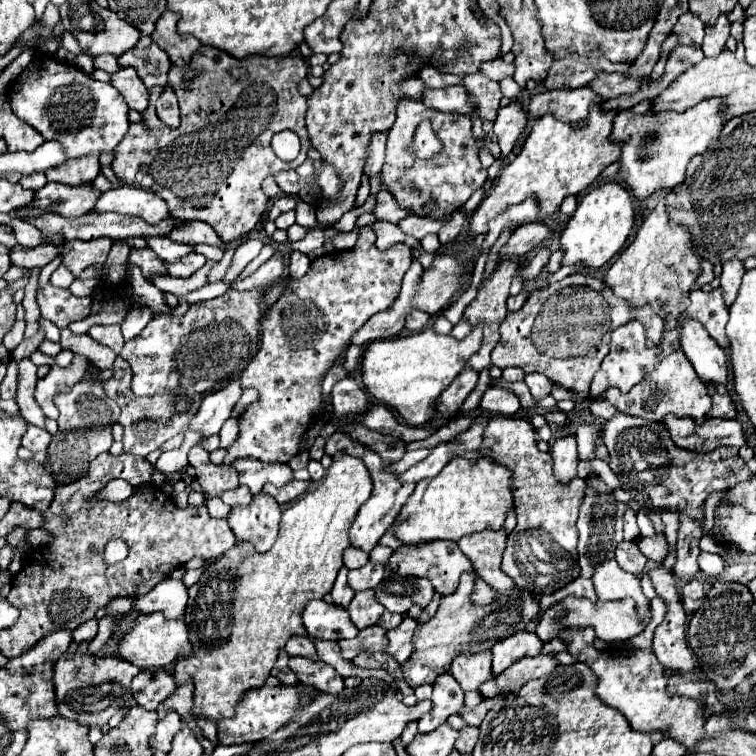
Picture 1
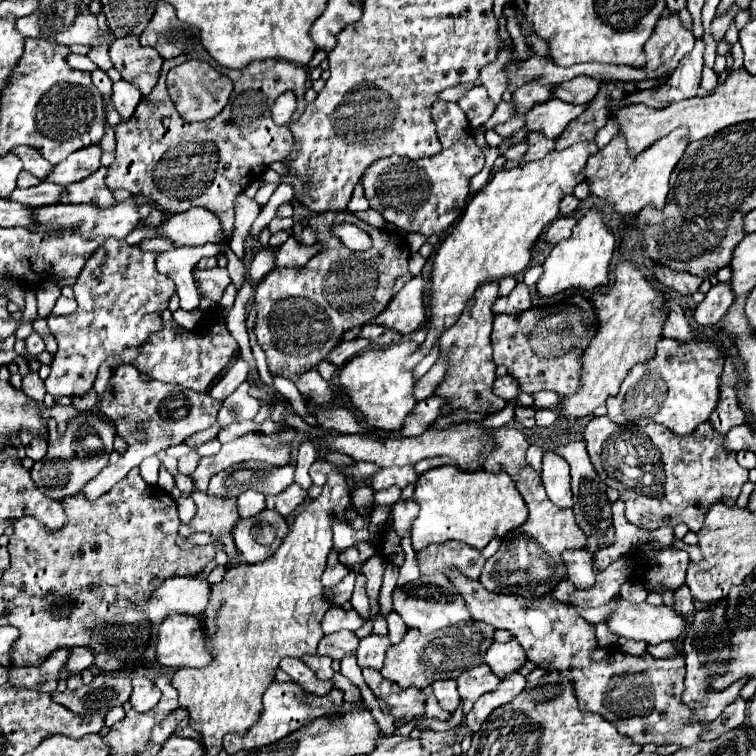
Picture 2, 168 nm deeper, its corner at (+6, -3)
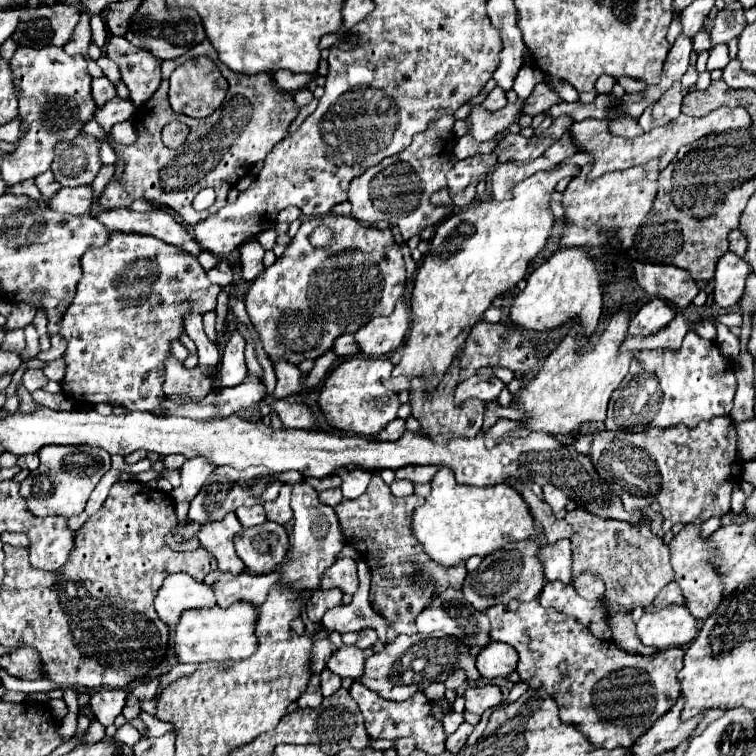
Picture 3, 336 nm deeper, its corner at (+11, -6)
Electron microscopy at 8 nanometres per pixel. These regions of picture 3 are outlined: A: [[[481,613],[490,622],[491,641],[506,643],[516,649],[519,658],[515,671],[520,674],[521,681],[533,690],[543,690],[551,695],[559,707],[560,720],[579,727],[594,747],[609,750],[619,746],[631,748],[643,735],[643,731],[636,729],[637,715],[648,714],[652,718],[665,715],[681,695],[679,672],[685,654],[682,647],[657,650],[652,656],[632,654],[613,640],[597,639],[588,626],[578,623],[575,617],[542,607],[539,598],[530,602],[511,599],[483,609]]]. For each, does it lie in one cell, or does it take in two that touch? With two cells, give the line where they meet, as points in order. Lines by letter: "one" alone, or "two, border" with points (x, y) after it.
A: one

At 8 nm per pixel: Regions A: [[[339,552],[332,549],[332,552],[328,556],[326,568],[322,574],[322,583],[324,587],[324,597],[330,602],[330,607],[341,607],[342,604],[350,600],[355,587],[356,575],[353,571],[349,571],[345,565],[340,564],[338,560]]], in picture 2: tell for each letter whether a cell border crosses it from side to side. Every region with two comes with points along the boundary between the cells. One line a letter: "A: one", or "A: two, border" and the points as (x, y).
A: two, border (350, 571), (332, 587), (324, 589)

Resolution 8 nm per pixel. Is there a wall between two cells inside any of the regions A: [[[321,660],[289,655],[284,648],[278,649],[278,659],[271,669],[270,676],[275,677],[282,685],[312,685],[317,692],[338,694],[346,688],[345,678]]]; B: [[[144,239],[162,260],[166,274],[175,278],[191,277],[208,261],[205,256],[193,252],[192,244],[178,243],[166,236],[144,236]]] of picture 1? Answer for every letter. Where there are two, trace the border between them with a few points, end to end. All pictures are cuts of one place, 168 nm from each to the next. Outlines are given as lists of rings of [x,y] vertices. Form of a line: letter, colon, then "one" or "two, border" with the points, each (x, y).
A: two, border (291, 655), (288, 666), (300, 683)
B: two, border (192, 252), (184, 254), (173, 261), (162, 260)

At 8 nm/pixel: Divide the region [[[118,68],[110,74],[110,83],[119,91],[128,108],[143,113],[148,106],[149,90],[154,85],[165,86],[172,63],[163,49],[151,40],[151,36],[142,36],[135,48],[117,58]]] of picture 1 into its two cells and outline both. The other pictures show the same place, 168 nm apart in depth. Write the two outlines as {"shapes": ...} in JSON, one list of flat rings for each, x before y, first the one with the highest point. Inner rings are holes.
{"shapes":[[[142,36,135,48,117,58,118,66,131,66,147,88,154,85,165,86,172,63,163,49,151,40,151,36]],[[118,66,110,74,110,83,119,91,128,108,143,113,148,106,149,90,131,66]]]}

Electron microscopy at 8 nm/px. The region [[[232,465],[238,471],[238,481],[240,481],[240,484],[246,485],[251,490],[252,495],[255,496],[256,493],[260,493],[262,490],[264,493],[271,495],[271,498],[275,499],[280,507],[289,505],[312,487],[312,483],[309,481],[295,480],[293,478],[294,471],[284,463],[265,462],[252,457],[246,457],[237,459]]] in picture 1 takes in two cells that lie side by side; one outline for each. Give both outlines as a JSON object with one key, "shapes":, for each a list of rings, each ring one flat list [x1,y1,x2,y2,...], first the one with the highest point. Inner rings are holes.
{"shapes":[[[252,457,237,459,234,465,238,471,240,484,246,485,252,495,260,493,267,483,283,487,294,479,294,471,284,463,265,462]],[[294,478,283,485,283,487,275,487,275,485,267,483,262,487,262,491,271,495,271,498,275,499,280,507,285,507,285,505,292,503,293,500,297,500,301,494,306,493,311,487,311,482,303,480,298,481]]]}

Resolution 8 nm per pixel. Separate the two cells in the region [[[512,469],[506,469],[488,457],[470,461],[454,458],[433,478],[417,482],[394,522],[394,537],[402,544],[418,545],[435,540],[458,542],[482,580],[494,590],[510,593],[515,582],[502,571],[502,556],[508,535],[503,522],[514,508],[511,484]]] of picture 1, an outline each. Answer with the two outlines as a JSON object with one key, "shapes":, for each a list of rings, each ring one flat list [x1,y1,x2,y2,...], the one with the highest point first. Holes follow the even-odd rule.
{"shapes":[[[480,456,474,461,463,457,452,459,436,477,417,482,415,490,404,502,396,520,392,522,394,537,402,544,418,545,420,542,435,540,458,542,462,537,485,529,501,529,508,512,514,508,511,475,512,469,506,469,488,457]],[[504,529,483,531,467,535,458,541,458,549,467,556,482,580,494,590,510,593,515,582,502,571,502,556,507,547,508,535]]]}

